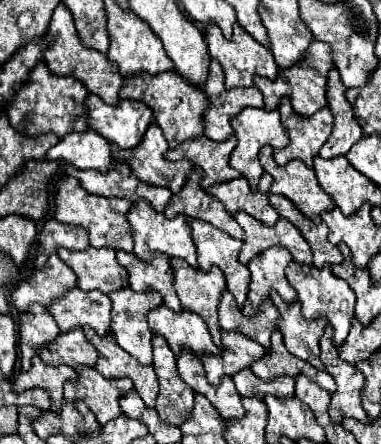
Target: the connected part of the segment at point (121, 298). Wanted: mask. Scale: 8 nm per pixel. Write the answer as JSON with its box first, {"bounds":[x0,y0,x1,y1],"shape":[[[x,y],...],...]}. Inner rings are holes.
{"bounds":[108,289,162,365],"shape":[[[120,289],[118,293],[110,293],[108,295],[112,299],[112,335],[118,341],[118,345],[130,353],[140,365],[152,365],[152,331],[148,329],[146,323],[146,315],[154,309],[162,305],[162,297],[160,293],[146,289],[142,293],[136,293],[132,289]]]}

